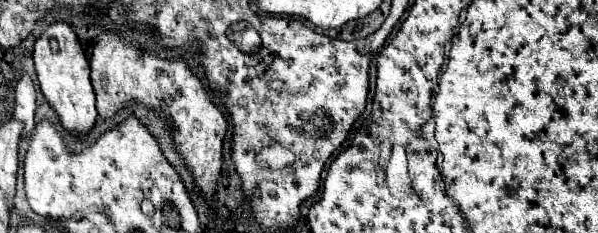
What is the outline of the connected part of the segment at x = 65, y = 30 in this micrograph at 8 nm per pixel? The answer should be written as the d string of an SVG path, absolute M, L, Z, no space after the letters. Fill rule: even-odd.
M56 20L52 22L34 42L34 66L36 66L36 74L38 74L38 82L40 88L46 96L46 100L50 102L50 106L56 110L56 114L60 116L60 122L66 130L70 132L78 132L84 134L88 132L96 118L96 98L94 98L94 90L90 84L90 64L88 58L84 56L84 50L78 42L78 36L74 34L72 26L64 20ZM52 40L58 42L58 52L52 50Z

